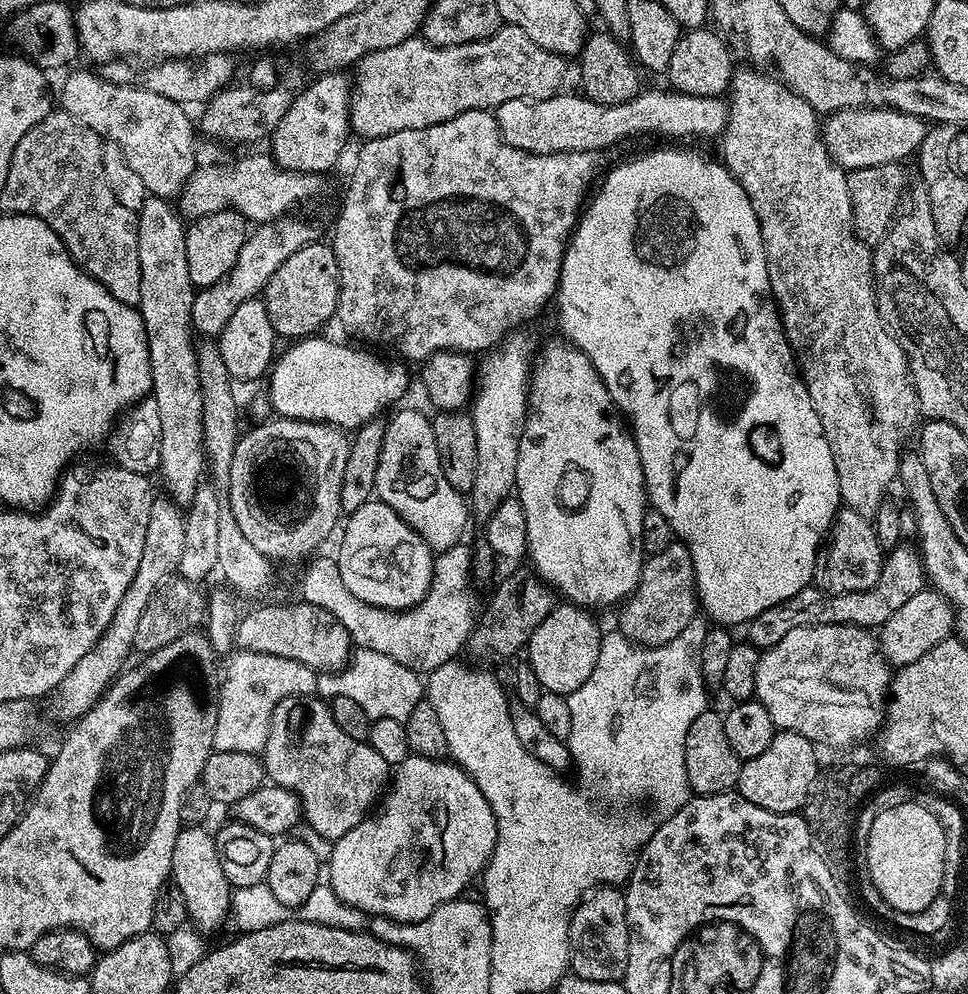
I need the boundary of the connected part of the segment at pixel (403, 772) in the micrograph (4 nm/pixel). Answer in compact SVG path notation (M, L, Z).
M408 754L405 757L405 760L397 768L395 765L394 779L379 805L381 808L377 807L375 811L365 816L362 822L358 822L358 826L354 826L354 830L350 830L350 834L342 834L342 838L338 838L331 845L332 857L329 860L327 857L326 860L326 880L332 885L334 894L338 894L338 898L342 898L342 902L368 913L369 916L385 916L387 920L413 924L429 916L435 908L442 906L447 900L457 899L463 893L460 891L475 876L477 879L478 874L483 873L484 869L488 867L488 860L492 857L492 851L496 845L496 819L490 810L490 802L486 802L486 798L482 798L482 790L478 790L478 786L459 764L448 758L431 760L415 754Z

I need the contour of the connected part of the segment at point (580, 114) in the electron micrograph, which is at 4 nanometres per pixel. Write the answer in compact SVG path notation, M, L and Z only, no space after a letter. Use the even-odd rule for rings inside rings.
M670 88L666 90L642 90L635 98L624 103L596 103L583 94L577 96L545 96L539 102L531 100L511 100L504 104L504 127L501 133L507 134L508 143L519 148L522 144L556 144L552 140L552 132L560 128L560 120L564 120L564 128L568 128L568 136L564 136L564 144L572 144L573 151L597 151L614 143L618 138L638 132L656 130L670 136L684 134L700 134L702 136L721 135L728 120L727 103L717 96L688 95ZM532 128L536 128L536 136L544 132L544 140L536 140L532 136Z

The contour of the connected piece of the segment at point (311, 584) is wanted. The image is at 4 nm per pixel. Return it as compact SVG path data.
M459 542L452 548L441 551L433 559L432 581L428 592L415 608L403 610L379 608L373 604L367 604L362 598L356 598L354 594L350 594L350 590L346 590L346 582L342 582L339 563L333 557L331 560L328 556L318 557L305 570L304 577L300 580L300 588L304 591L303 599L309 604L317 604L330 610L330 614L334 614L334 618L338 618L338 622L342 622L342 626L346 626L346 630L352 636L353 645L381 651L382 654L389 655L390 658L396 659L408 668L427 674L438 666L457 659L461 655L459 652L465 651L468 640L472 637L472 629L478 620L471 602L464 600L468 596L468 587L472 584L472 572L474 573L474 552L465 544Z

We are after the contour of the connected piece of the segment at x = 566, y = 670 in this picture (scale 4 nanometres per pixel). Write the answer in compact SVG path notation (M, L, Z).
M560 602L536 627L526 645L526 660L538 674L541 689L567 694L578 690L578 686L590 678L594 662L598 662L602 635L602 628L591 615L595 616L587 607L575 602Z

